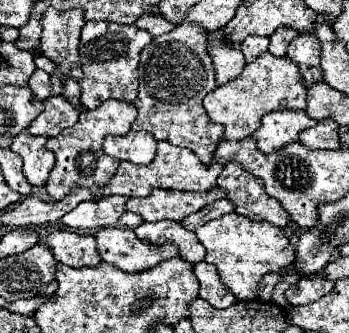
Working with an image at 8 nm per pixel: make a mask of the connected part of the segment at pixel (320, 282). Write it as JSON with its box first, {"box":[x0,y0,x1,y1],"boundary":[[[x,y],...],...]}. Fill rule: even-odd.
{"box":[285,276,333,306],"boundary":[[[307,276],[305,280],[299,280],[293,284],[293,288],[287,288],[285,298],[291,306],[301,306],[301,304],[311,304],[333,288],[331,280],[323,280],[323,276]]]}

